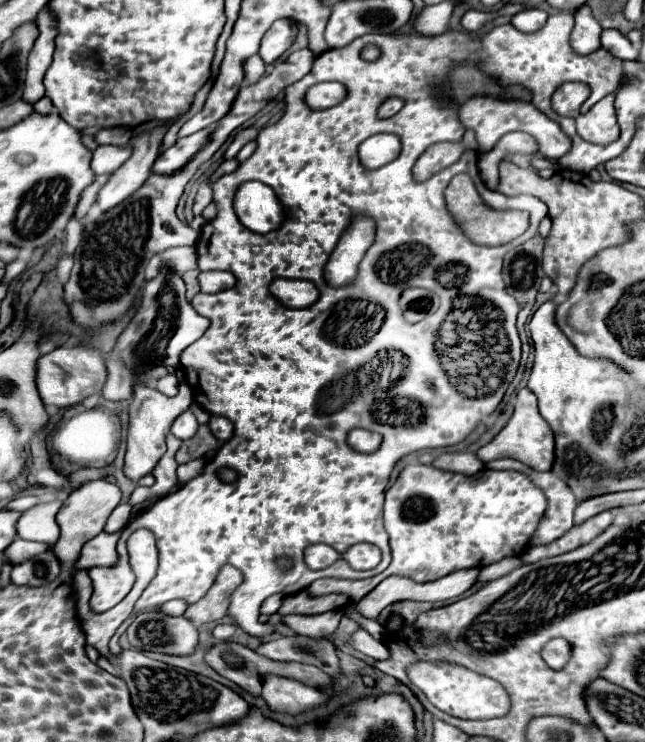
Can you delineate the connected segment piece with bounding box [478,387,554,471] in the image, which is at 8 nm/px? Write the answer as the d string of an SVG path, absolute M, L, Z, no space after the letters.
M524 387L518 391L516 397L516 407L514 407L514 415L510 417L510 421L506 423L506 427L482 449L478 449L478 457L488 463L492 459L502 459L502 457L510 457L510 459L518 459L524 465L536 469L536 471L550 471L552 463L554 463L554 435L550 425L542 419L542 415L538 413L538 405L536 405L536 397L534 393Z

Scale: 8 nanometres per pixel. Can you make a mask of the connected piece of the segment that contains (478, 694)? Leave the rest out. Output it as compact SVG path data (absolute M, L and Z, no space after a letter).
M414 663L408 669L408 679L424 691L430 703L446 705L446 713L454 717L504 717L510 711L510 697L498 681L478 675L470 669L452 663Z

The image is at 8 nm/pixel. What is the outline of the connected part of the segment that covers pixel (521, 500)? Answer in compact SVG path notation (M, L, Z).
M410 463L386 491L384 527L390 535L392 547L392 563L388 569L368 581L318 579L318 593L364 597L390 575L402 575L426 583L460 569L482 567L504 557L516 557L526 551L546 507L548 503L542 489L518 471L482 469L482 473L468 477L432 465Z

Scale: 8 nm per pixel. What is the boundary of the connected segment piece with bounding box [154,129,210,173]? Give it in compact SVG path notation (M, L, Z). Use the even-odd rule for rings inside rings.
M202 129L194 135L188 137L180 137L170 149L166 149L154 163L154 173L176 173L178 169L182 169L192 155L198 153L198 149L202 149L206 145L210 137L210 129Z

